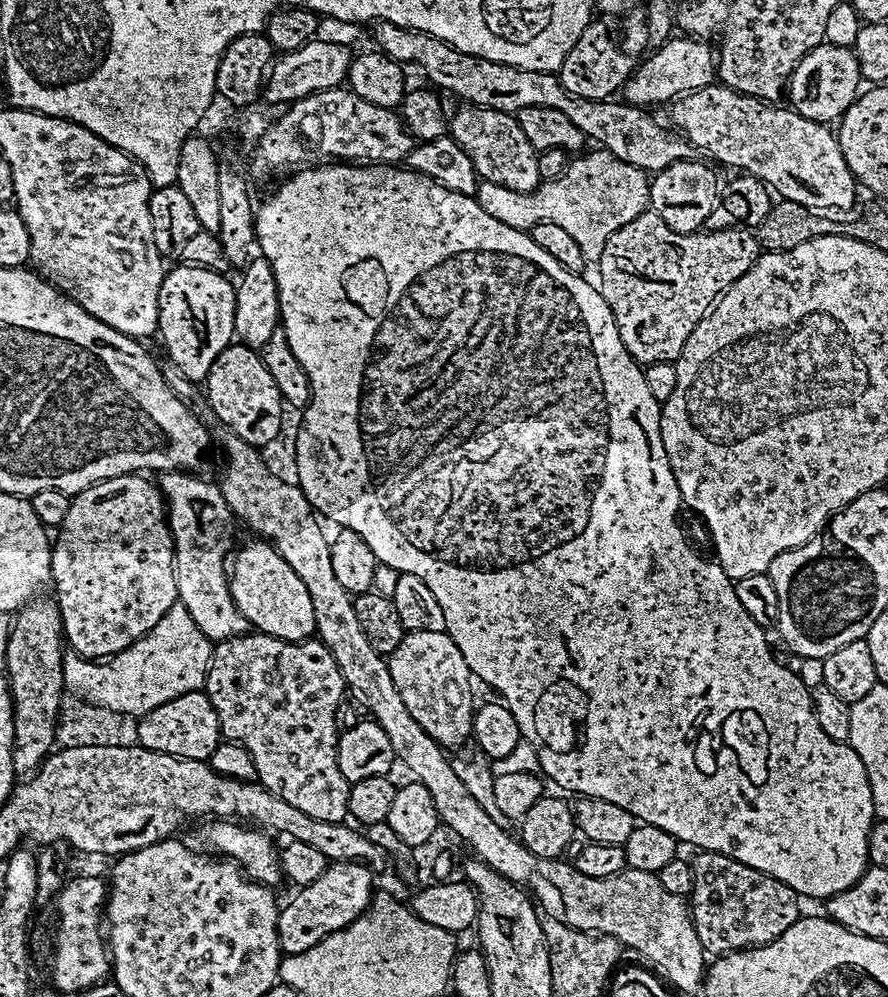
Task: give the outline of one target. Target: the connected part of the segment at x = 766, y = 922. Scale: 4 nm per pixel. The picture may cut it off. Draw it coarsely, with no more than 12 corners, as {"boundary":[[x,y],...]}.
{"boundary":[[697,856],[690,911],[705,953],[761,948],[802,918],[778,878]]}

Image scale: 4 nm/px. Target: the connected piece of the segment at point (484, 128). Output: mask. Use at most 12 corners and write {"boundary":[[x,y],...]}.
{"boundary":[[460,106],[452,139],[481,181],[533,192],[540,153],[511,112]]}

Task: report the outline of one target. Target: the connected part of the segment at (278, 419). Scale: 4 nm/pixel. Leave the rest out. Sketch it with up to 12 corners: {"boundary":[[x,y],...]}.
{"boundary":[[255,349],[215,359],[204,387],[227,431],[266,448],[283,396]]}

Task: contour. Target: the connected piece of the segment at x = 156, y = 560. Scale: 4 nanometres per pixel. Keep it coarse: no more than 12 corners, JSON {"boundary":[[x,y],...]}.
{"boundary":[[144,474],[75,493],[52,544],[67,647],[116,656],[177,603]]}

